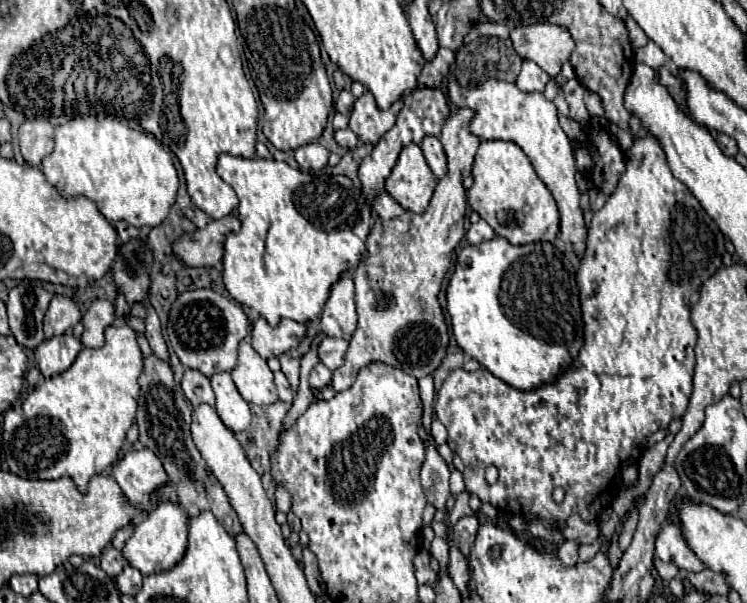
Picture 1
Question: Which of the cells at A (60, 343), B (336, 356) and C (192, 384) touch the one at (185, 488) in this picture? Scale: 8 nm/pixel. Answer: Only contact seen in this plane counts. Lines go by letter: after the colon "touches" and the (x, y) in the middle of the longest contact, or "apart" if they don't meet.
A: apart
B: apart
C: touches (189, 402)

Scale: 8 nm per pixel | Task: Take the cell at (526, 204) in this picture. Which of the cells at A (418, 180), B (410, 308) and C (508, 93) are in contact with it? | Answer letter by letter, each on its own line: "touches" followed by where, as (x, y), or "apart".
A: apart
B: touches (474, 157)
C: touches (536, 175)

